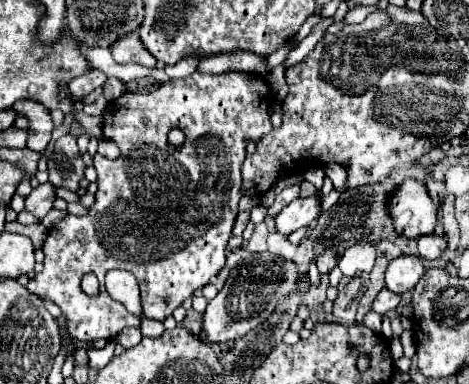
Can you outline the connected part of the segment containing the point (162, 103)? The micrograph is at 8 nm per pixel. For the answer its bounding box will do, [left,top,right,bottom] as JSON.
[26,73,274,341]

